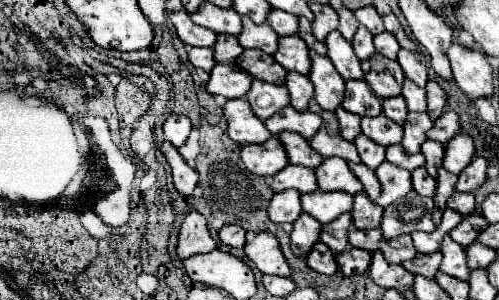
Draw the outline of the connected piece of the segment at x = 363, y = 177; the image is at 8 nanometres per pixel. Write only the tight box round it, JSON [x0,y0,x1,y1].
[349,163,381,201]

